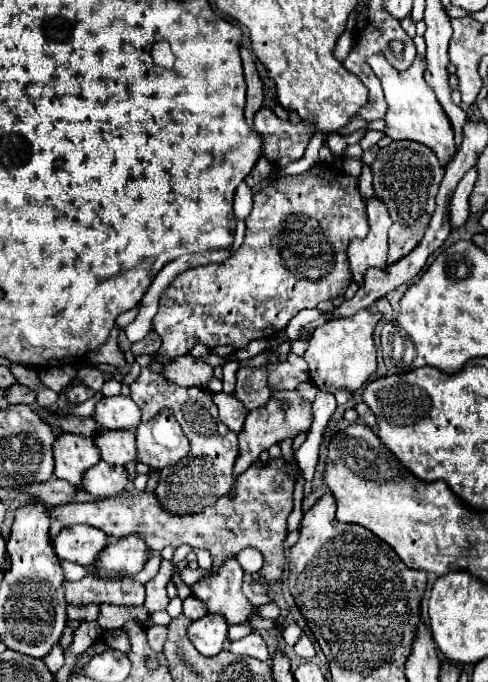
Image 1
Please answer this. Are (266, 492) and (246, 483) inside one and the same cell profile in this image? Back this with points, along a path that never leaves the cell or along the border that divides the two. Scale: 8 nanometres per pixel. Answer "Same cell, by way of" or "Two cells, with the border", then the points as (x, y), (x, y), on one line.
Same cell, by way of (258, 484)

